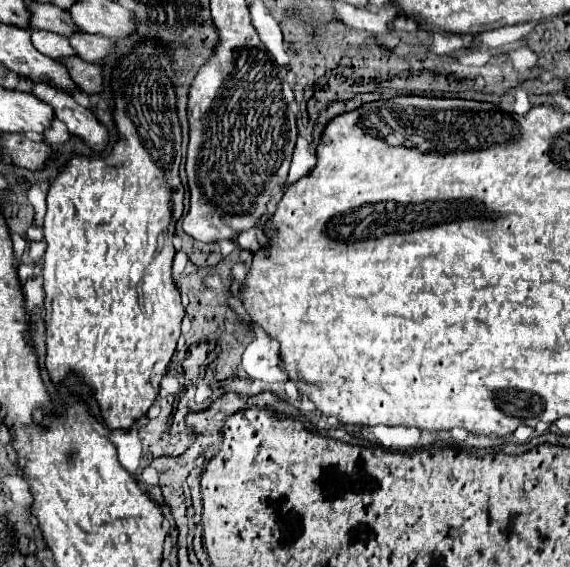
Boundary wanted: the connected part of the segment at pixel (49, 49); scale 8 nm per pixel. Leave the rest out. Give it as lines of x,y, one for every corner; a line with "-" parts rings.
32,30
32,44
50,58
62,58
62,56
74,56
76,52
68,44
68,38
62,38
58,34
46,32
46,30

